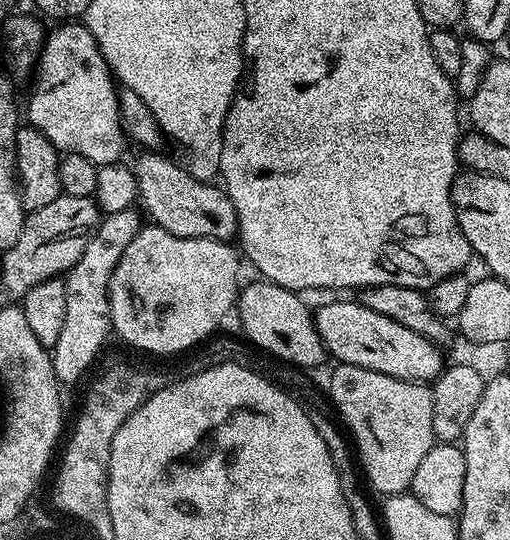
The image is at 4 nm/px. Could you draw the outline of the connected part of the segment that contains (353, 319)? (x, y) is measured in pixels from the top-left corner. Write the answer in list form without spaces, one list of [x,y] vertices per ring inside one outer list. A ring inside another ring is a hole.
[[[338,297],[335,303],[326,303],[319,311],[313,312],[316,333],[320,333],[320,341],[331,356],[335,355],[338,363],[360,365],[364,369],[372,369],[376,373],[384,373],[388,377],[409,379],[411,383],[433,381],[442,374],[442,350],[439,344],[420,333],[412,333],[404,325],[375,313],[365,307],[361,301],[354,303],[350,299]]]

